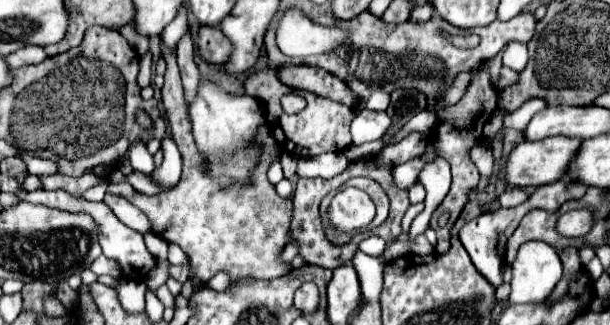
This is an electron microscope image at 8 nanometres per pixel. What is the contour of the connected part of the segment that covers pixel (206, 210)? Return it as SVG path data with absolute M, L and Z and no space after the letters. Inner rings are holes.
M160 41L160 47L162 47L162 57L166 59L168 65L164 73L162 103L172 127L172 139L176 141L182 153L184 161L182 179L168 193L152 197L134 191L134 187L128 181L110 183L106 193L128 199L134 207L138 207L142 213L148 215L156 235L164 237L170 243L178 243L190 259L192 273L202 283L212 279L222 269L226 269L232 279L248 275L256 279L276 279L288 275L294 267L290 261L280 261L280 255L290 239L292 201L280 197L274 185L266 179L266 169L280 151L270 127L262 125L258 131L258 139L262 139L266 151L262 151L262 165L258 165L254 183L250 183L250 187L232 187L220 191L218 185L210 179L210 173L202 163L202 155L198 155L198 149L194 147L192 123L188 117L186 103L182 99L182 81L176 65L176 47L170 49L164 41Z

